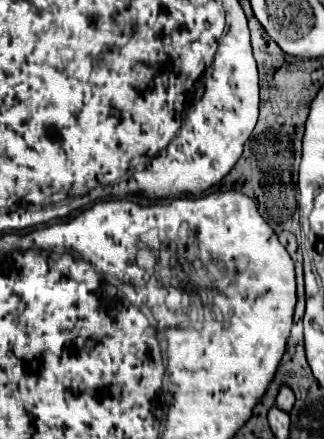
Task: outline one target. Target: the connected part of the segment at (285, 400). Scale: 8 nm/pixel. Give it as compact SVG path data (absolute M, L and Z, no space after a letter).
M282 385L280 391L278 391L278 397L276 397L276 405L284 411L290 411L292 405L294 405L294 393L288 385Z

